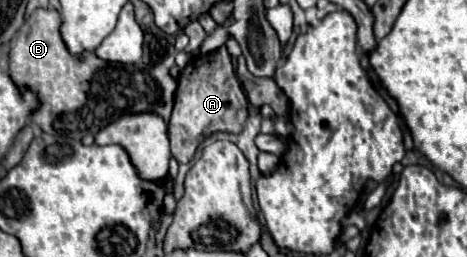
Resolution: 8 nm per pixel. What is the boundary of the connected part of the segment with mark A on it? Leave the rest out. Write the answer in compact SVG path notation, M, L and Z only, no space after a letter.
M222 45L214 53L198 55L190 59L188 65L180 71L176 101L174 101L170 121L168 121L170 147L176 161L190 163L198 145L216 131L240 133L248 117L246 105L248 105L248 99L242 91L242 85L238 81L238 75L236 75L236 69L232 65L232 57L226 45Z

